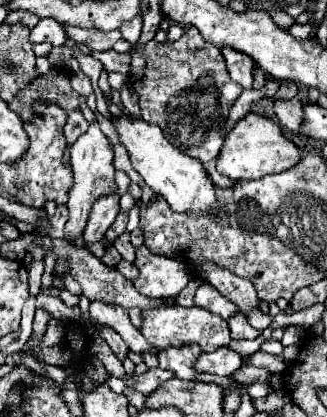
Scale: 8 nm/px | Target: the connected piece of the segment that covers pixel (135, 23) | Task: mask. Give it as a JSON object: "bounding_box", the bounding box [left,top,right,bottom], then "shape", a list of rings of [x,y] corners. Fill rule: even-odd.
{"bounding_box":[122,18,142,44],"shape":[[[132,18],[132,22],[126,22],[122,28],[122,38],[128,40],[130,44],[136,44],[138,38],[140,38],[140,32],[142,32],[142,18]]]}

